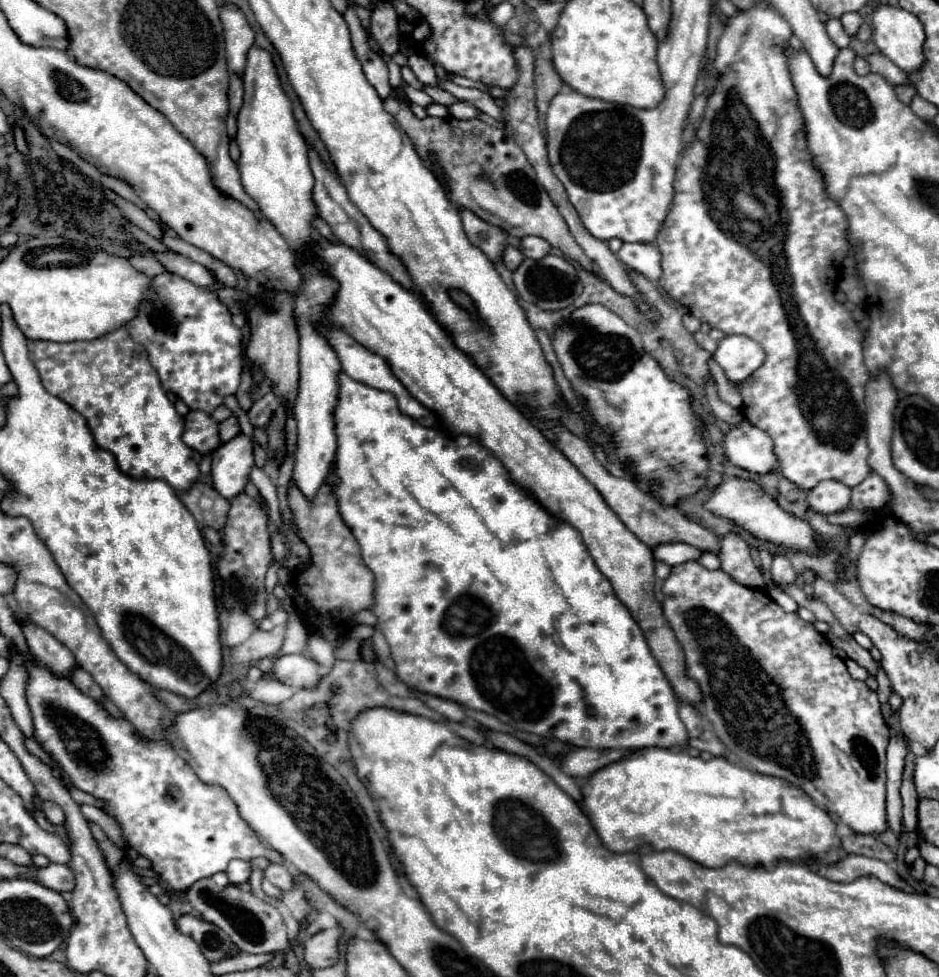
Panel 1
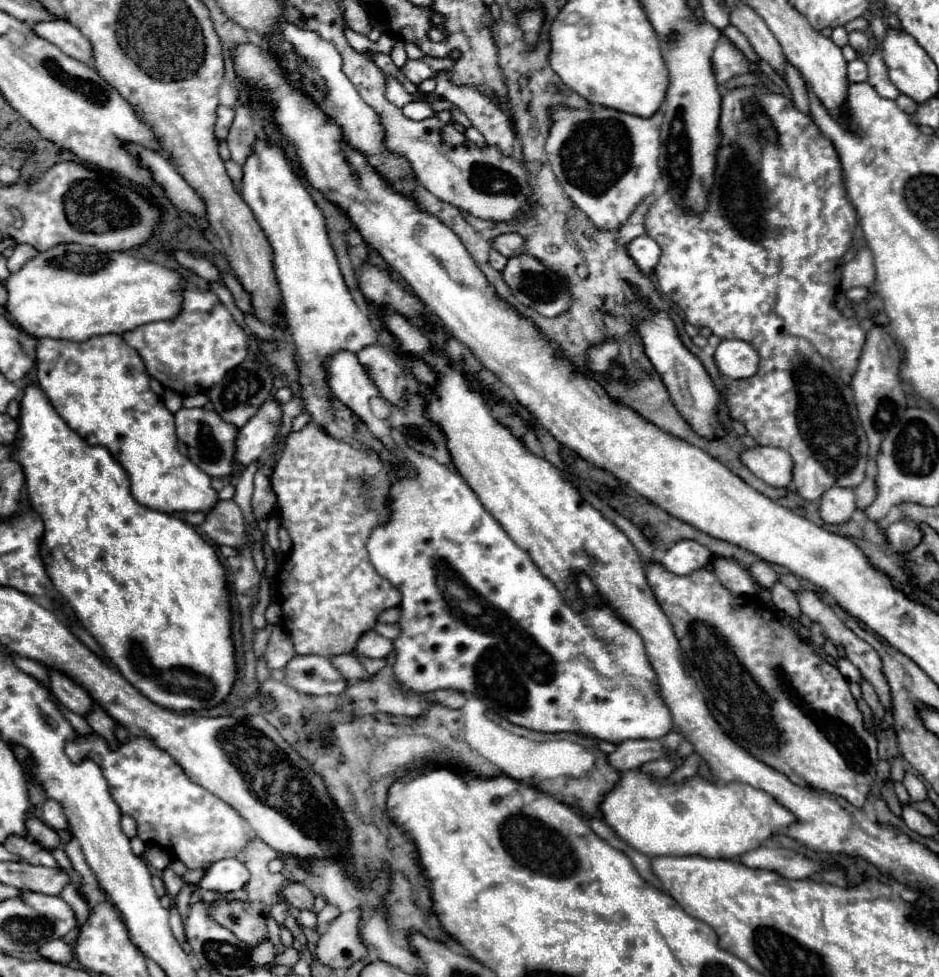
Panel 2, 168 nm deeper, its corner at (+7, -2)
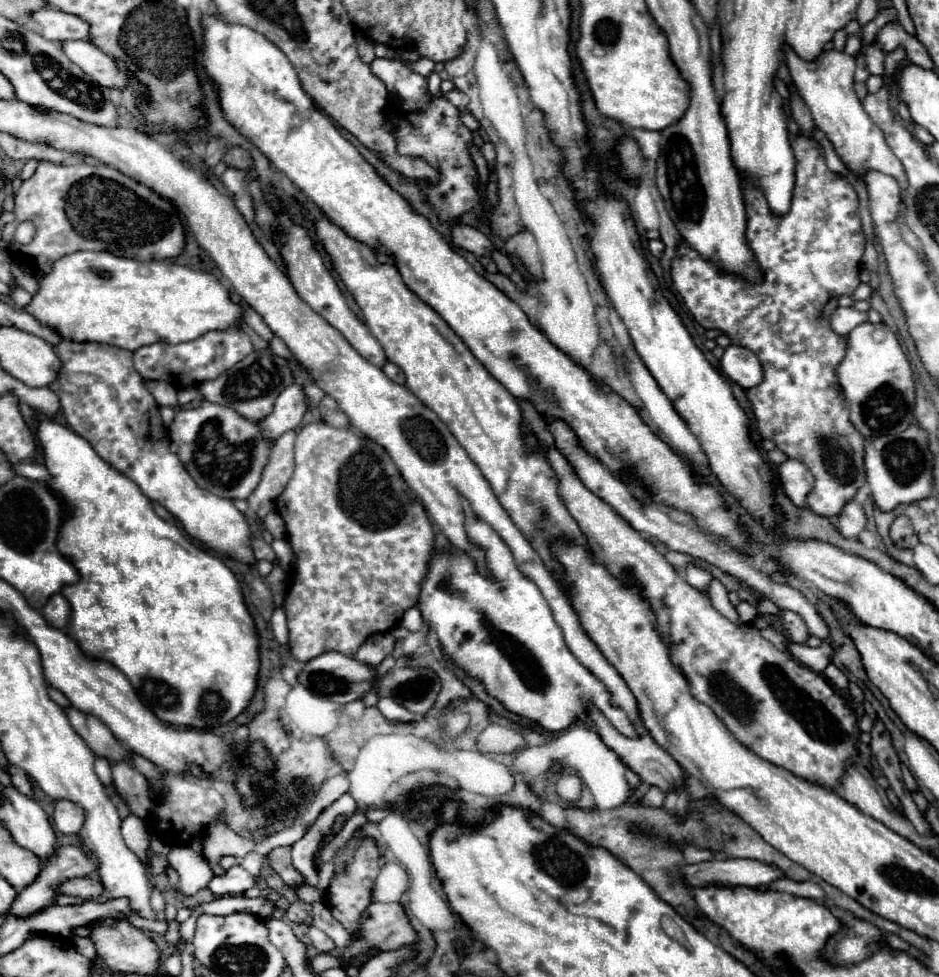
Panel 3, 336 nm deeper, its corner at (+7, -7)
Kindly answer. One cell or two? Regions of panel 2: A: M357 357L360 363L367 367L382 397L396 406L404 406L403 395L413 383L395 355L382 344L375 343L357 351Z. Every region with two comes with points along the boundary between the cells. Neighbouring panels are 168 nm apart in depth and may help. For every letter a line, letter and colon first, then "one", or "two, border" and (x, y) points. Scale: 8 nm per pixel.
A: one

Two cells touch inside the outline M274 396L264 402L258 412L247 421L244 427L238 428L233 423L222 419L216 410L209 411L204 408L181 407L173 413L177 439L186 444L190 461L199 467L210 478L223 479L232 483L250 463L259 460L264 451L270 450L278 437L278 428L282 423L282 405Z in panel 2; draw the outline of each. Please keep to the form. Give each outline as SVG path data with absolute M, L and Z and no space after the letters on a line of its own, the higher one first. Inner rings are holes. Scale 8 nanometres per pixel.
M274 396L264 402L258 412L239 428L236 438L236 463L243 469L259 460L264 451L270 450L278 437L278 428L282 423L282 405Z
M181 407L173 415L177 439L186 444L187 457L190 461L210 478L216 477L216 479L225 480L228 484L232 483L241 470L238 463L236 463L236 438L238 437L239 428L233 423L224 421L216 410Z

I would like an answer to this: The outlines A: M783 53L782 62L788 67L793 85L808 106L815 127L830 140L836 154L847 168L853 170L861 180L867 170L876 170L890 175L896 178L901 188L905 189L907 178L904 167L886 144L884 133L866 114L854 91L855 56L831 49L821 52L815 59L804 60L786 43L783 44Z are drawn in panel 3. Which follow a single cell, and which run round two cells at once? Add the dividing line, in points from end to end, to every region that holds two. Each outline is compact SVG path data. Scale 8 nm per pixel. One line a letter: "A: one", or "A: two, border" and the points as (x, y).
A: one

